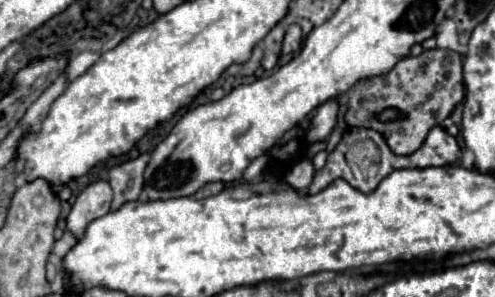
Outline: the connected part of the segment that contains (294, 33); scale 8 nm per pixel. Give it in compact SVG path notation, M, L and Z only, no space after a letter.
M290 25L286 31L286 37L284 37L282 53L284 55L294 53L294 51L300 51L300 47L302 47L302 29L300 29L300 25Z

